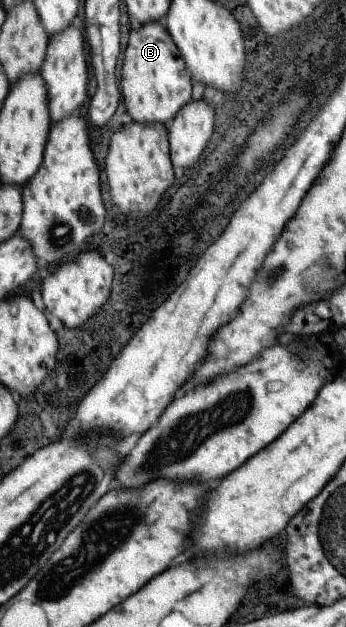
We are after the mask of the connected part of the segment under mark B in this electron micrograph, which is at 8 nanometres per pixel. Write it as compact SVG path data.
M151 20L128 34L124 58L121 62L121 89L123 104L132 121L139 124L159 122L167 125L173 116L190 100L191 78L179 50L167 30Z

